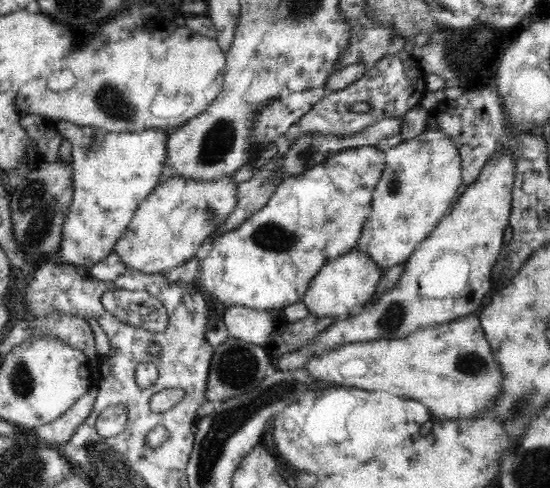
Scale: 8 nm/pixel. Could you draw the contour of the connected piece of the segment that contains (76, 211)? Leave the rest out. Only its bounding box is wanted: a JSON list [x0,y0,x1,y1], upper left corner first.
[49,122,168,269]

